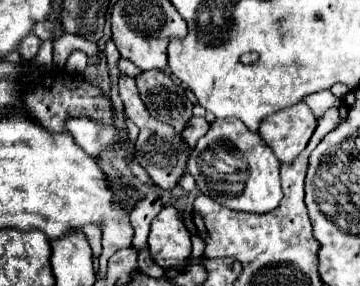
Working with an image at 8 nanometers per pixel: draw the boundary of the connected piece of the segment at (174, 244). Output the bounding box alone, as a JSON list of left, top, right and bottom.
[149,204,191,268]

